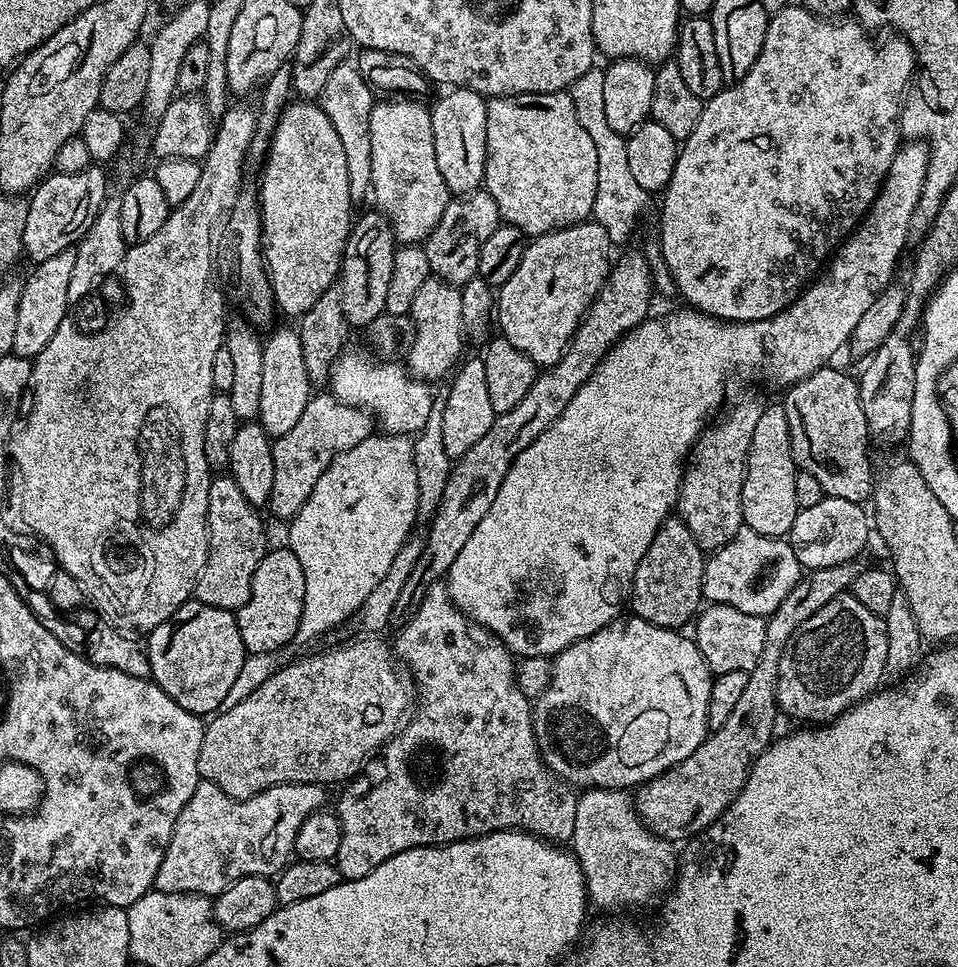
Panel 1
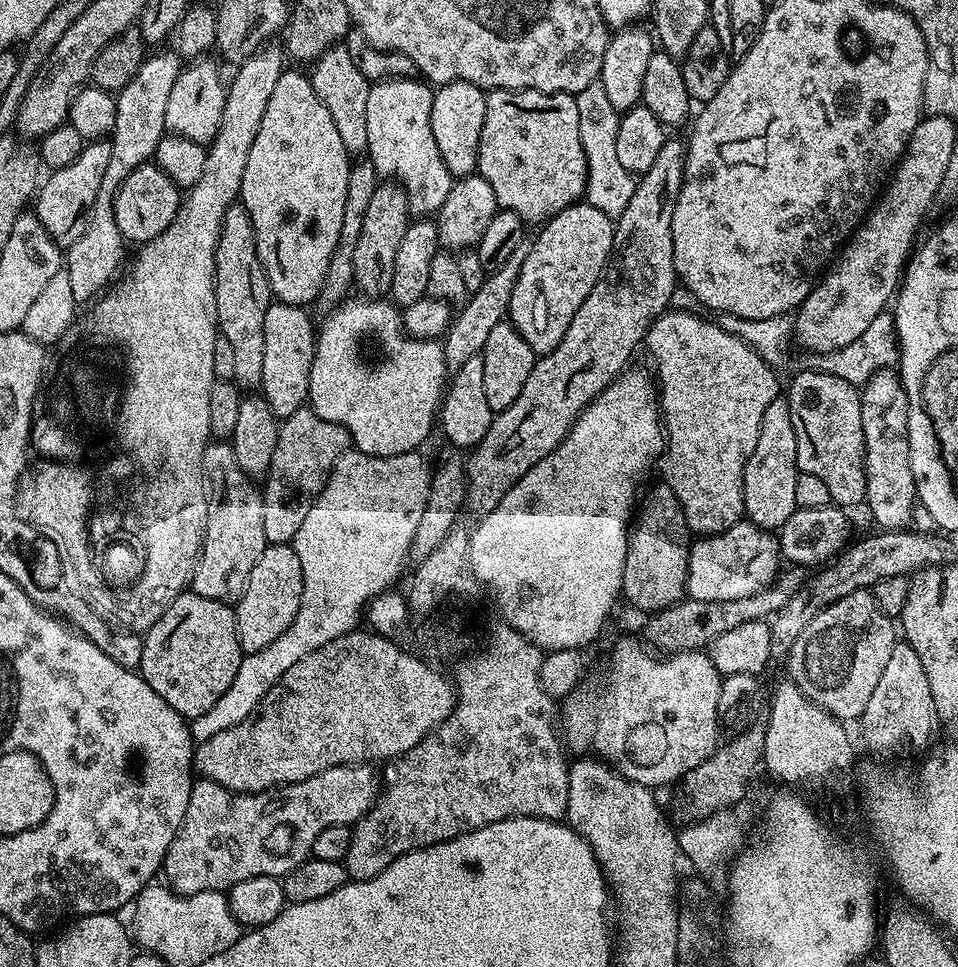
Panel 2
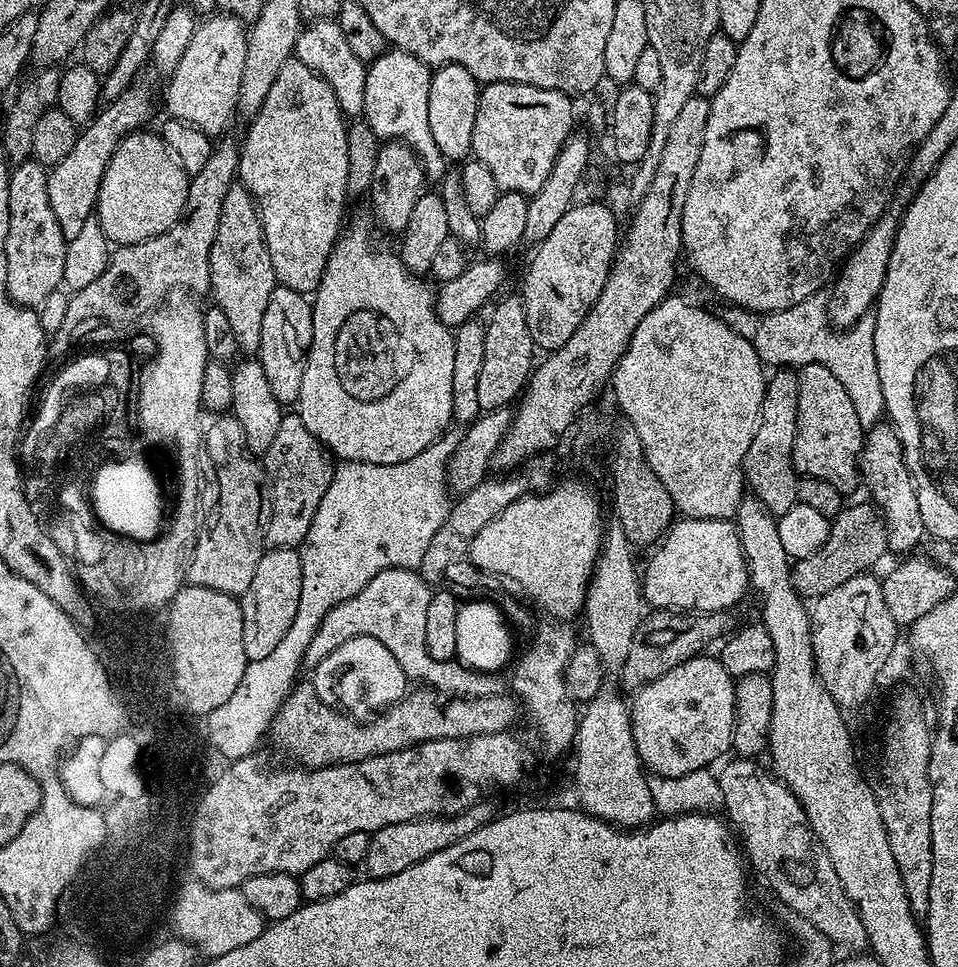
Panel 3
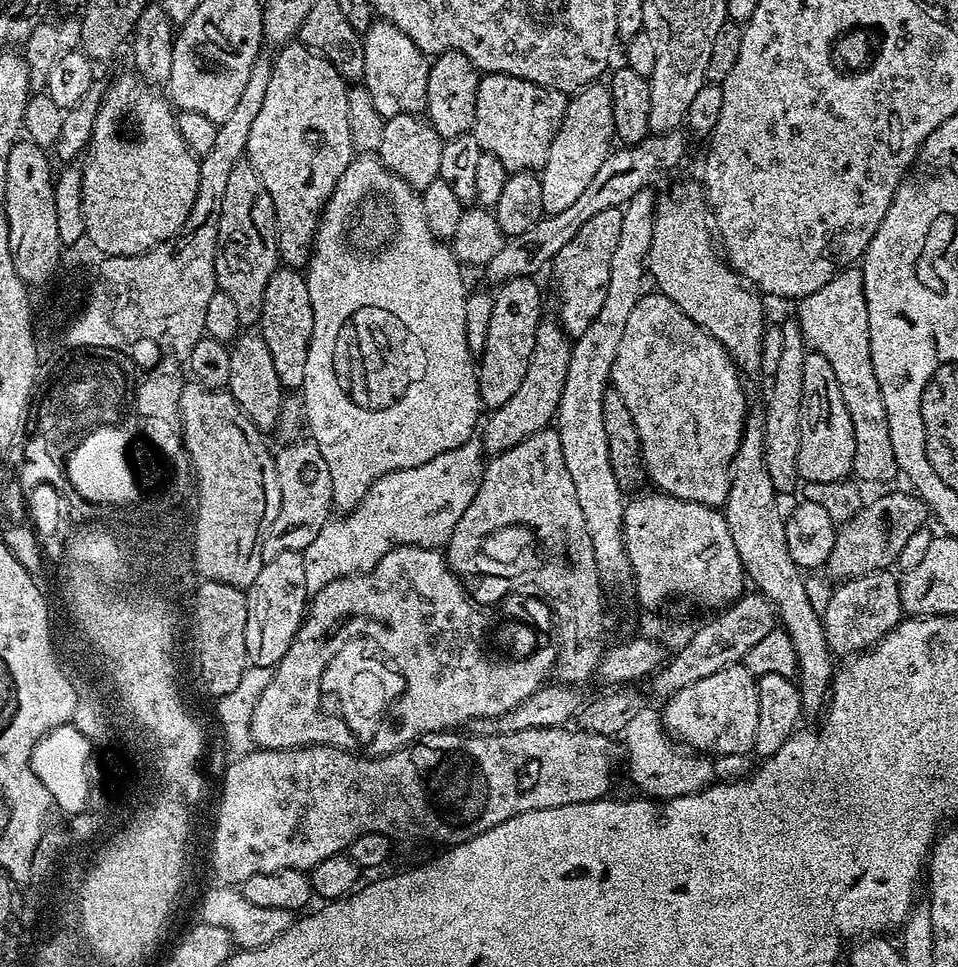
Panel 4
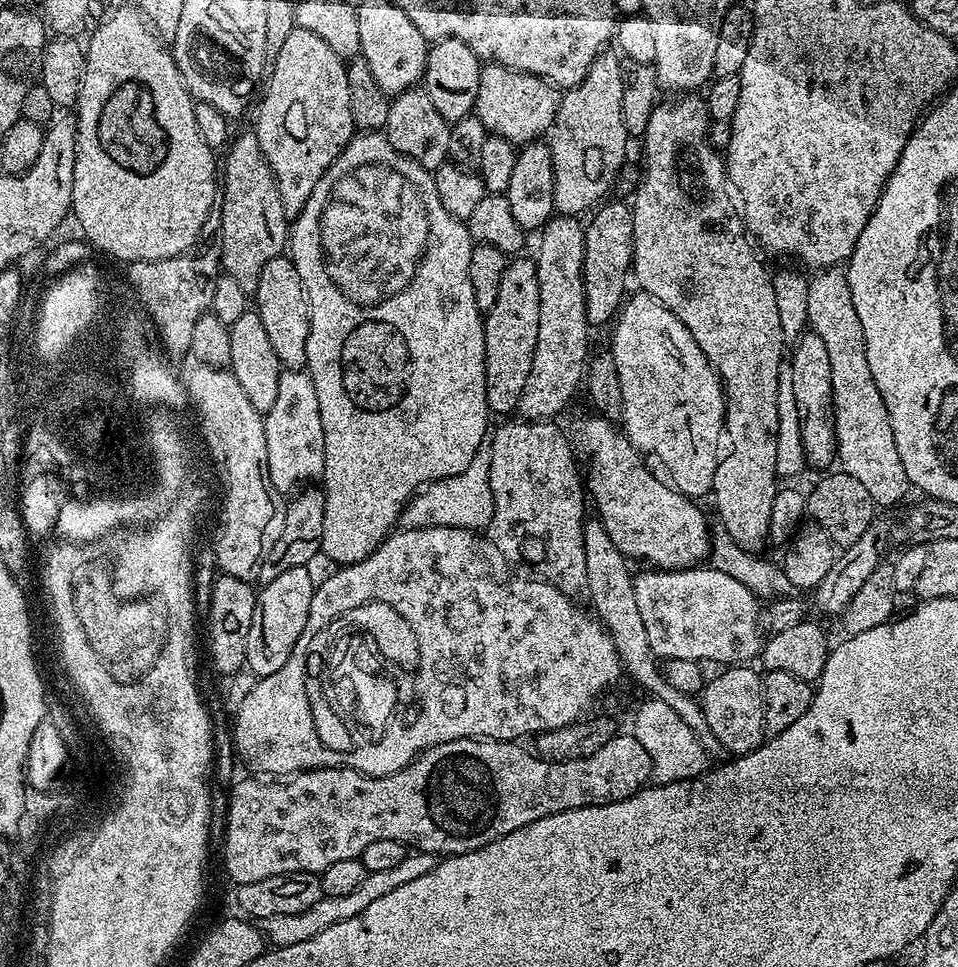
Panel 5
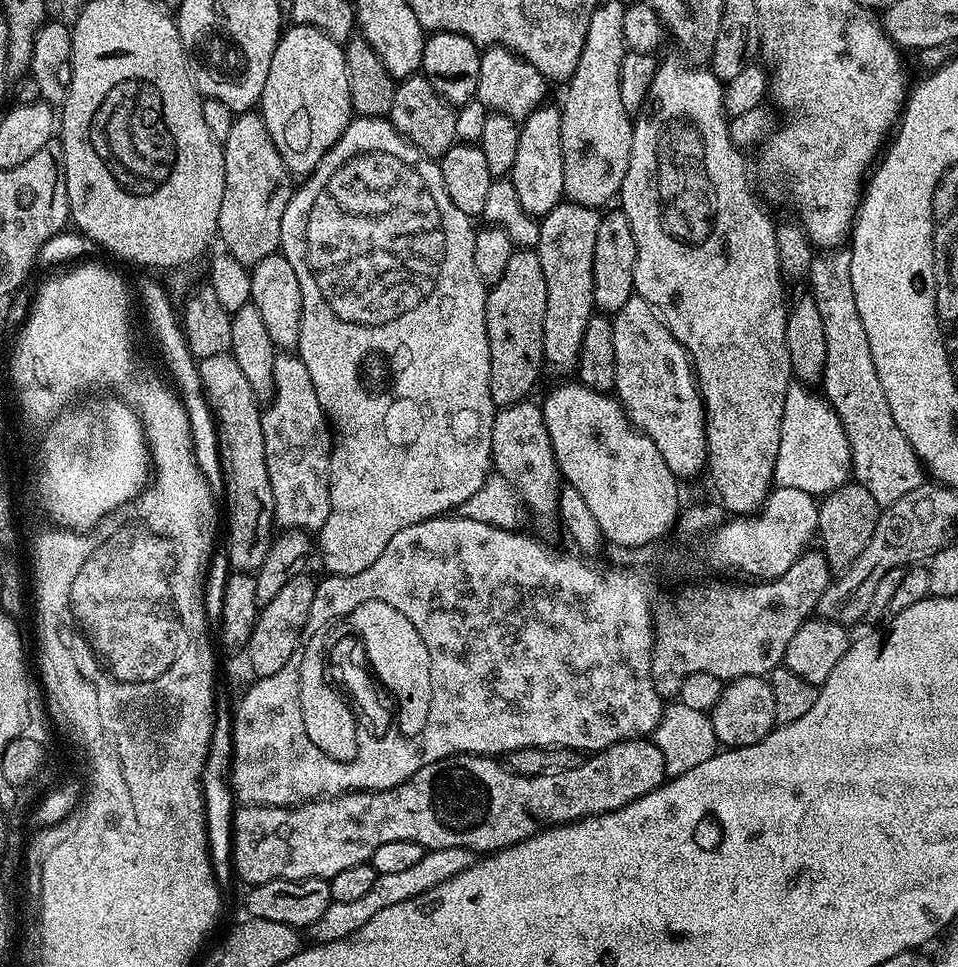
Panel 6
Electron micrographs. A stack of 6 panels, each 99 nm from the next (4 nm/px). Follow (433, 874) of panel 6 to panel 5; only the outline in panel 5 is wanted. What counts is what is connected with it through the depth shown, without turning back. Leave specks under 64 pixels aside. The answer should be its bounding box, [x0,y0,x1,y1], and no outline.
[258,850,438,948]

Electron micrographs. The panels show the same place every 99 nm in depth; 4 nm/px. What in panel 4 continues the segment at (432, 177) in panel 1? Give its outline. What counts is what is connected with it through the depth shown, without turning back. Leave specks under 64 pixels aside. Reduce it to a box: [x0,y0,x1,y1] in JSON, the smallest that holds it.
[362,22,429,117]

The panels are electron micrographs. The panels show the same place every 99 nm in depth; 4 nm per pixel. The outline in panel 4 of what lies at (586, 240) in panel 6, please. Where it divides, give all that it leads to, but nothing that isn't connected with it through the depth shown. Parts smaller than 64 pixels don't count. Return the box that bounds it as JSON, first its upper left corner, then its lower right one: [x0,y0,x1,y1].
[483,319,573,453]

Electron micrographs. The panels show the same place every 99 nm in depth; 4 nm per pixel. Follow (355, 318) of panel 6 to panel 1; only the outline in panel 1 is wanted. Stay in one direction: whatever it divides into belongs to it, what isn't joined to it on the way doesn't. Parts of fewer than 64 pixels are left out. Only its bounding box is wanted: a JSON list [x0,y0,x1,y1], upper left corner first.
[330,350,433,436]

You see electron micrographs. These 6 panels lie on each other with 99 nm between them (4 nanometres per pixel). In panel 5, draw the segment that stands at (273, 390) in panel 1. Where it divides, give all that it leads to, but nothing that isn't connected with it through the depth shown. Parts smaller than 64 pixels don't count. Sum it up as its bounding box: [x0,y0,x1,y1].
[254,255,310,370]

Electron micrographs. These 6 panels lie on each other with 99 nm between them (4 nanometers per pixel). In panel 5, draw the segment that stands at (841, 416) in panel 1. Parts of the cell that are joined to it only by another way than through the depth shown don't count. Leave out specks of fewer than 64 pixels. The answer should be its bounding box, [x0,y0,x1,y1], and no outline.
[790,330,838,469]

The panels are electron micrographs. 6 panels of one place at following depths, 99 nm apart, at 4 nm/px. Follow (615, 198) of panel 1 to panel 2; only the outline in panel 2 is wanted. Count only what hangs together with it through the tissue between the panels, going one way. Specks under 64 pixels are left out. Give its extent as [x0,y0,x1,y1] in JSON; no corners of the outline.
[575,81,636,220]

